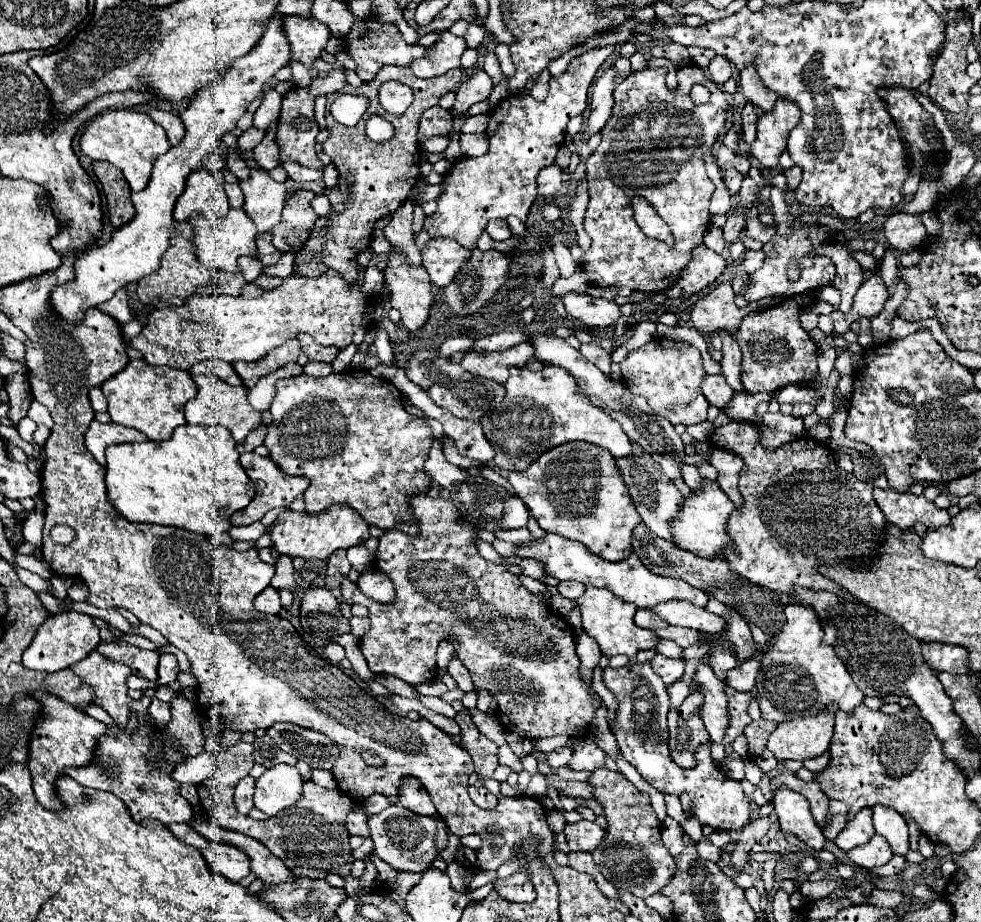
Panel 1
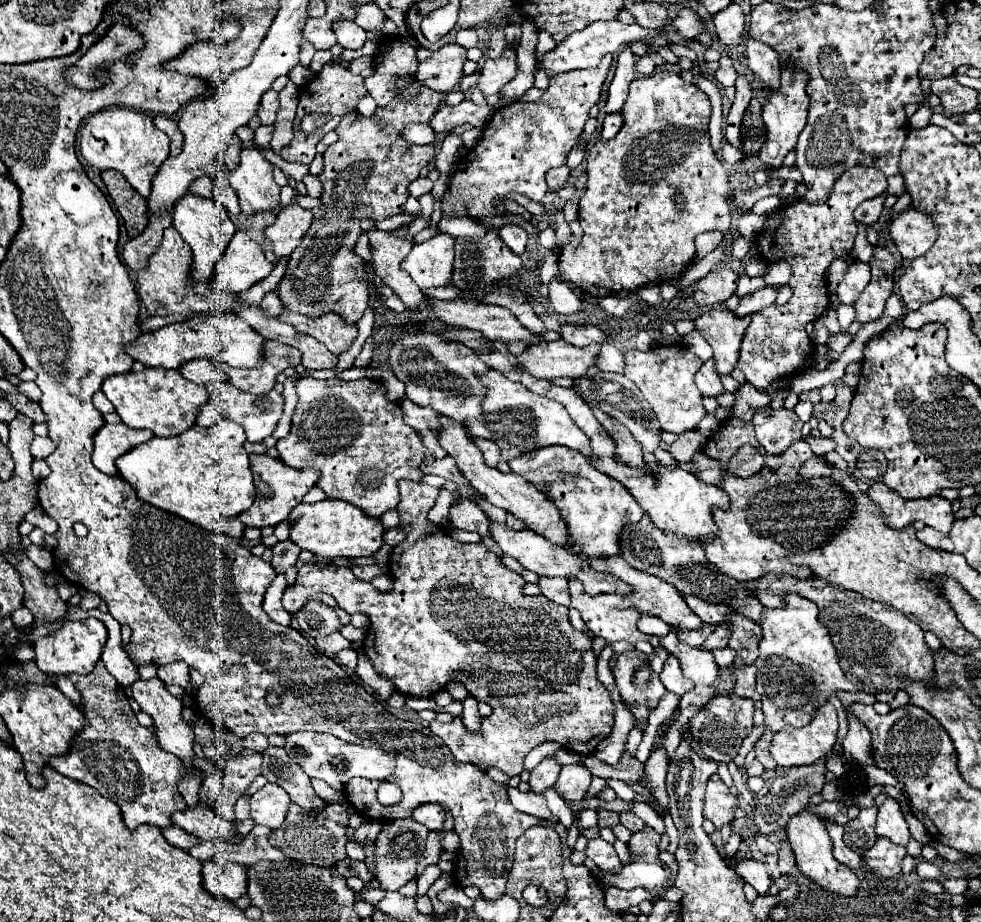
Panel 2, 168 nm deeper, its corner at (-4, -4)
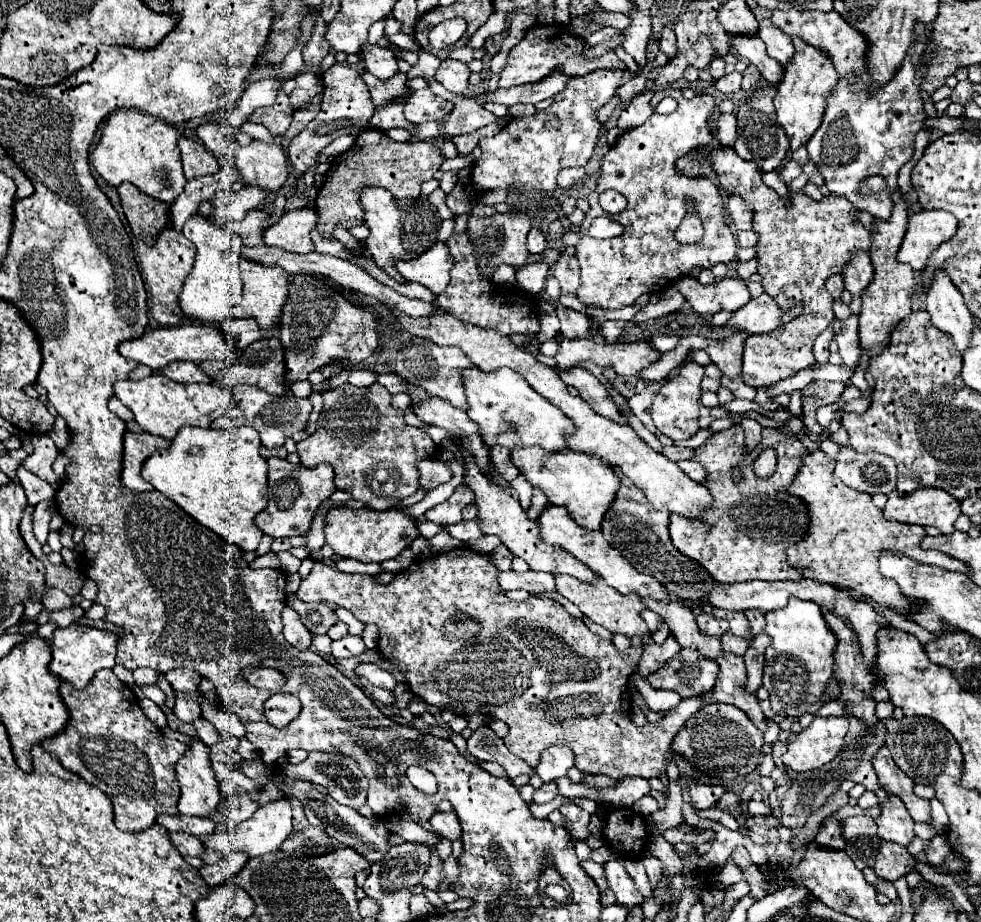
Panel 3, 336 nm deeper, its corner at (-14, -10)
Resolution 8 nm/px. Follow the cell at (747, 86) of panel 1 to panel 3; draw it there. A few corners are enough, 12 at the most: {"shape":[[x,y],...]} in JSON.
{"shape":[[762,19],[758,37],[782,67],[792,61],[794,47],[788,35]]}

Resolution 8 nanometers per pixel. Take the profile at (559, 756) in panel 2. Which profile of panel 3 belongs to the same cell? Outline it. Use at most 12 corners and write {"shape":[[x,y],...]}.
{"shape":[[554,745],[542,753],[536,773],[544,783],[566,777],[572,749]]}

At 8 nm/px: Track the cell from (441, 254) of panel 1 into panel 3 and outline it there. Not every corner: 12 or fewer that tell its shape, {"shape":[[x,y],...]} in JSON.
{"shape":[[438,241],[412,261],[398,261],[406,281],[440,295],[454,259]]}

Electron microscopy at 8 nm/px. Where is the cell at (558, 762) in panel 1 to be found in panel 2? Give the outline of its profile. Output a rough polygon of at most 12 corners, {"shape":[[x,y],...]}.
{"shape":[[546,757],[530,773],[530,791],[554,787],[560,765]]}

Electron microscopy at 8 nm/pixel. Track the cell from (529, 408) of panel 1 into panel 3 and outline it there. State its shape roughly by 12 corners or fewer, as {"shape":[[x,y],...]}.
{"shape":[[466,369],[488,447],[568,449],[576,425],[516,371]]}

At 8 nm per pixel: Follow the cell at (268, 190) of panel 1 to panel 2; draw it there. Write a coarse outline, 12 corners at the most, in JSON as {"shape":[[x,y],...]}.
{"shape":[[242,149],[228,179],[242,213],[280,211],[272,163]]}

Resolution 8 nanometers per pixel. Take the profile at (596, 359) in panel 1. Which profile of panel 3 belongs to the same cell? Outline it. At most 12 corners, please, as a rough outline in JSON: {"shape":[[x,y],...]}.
{"shape":[[556,307],[560,335],[566,339],[590,339],[586,315]]}

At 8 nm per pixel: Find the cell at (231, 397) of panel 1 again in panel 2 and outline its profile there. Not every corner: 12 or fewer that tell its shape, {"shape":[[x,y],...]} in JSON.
{"shape":[[228,381],[206,387],[212,399],[196,425],[220,419],[244,427],[248,441],[272,435],[284,397],[236,389]]}

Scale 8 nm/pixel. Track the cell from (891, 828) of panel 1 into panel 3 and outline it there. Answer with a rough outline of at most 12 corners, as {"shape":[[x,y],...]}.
{"shape":[[892,795],[876,819],[878,837],[908,847],[914,823]]}

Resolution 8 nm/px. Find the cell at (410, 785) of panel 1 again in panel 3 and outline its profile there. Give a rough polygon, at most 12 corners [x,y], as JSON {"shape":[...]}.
{"shape":[[434,813],[434,831],[448,839],[462,835],[458,815]]}

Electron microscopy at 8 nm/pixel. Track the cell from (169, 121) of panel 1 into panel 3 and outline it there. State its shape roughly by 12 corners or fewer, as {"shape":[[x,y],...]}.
{"shape":[[180,137],[184,175],[194,179],[218,171],[202,143]]}

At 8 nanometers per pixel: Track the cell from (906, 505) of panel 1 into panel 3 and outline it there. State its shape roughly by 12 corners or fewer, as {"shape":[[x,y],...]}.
{"shape":[[934,487],[892,491],[890,521],[954,531],[960,501]]}

